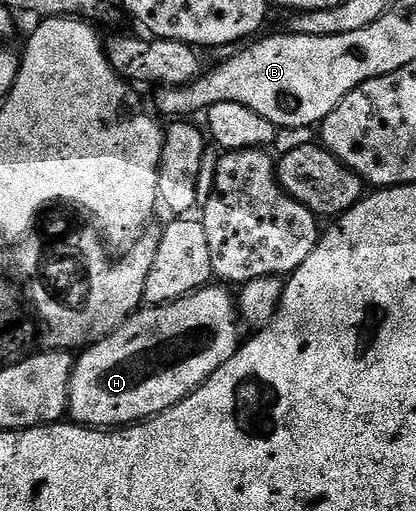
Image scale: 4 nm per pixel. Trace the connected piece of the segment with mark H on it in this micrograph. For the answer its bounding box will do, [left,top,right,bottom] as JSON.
[68,284,243,428]

